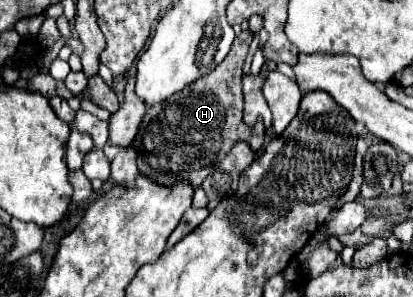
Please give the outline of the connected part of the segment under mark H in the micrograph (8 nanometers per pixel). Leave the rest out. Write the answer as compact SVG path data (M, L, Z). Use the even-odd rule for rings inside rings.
M244 30L240 36L236 36L228 58L224 58L224 62L220 62L210 74L192 82L186 90L182 90L182 94L172 94L164 102L146 108L140 130L132 142L134 150L138 150L140 174L166 186L186 178L194 188L198 188L212 172L212 166L218 166L238 140L246 140L254 152L260 150L264 144L264 130L248 128L242 122L242 66L250 42L252 32Z

